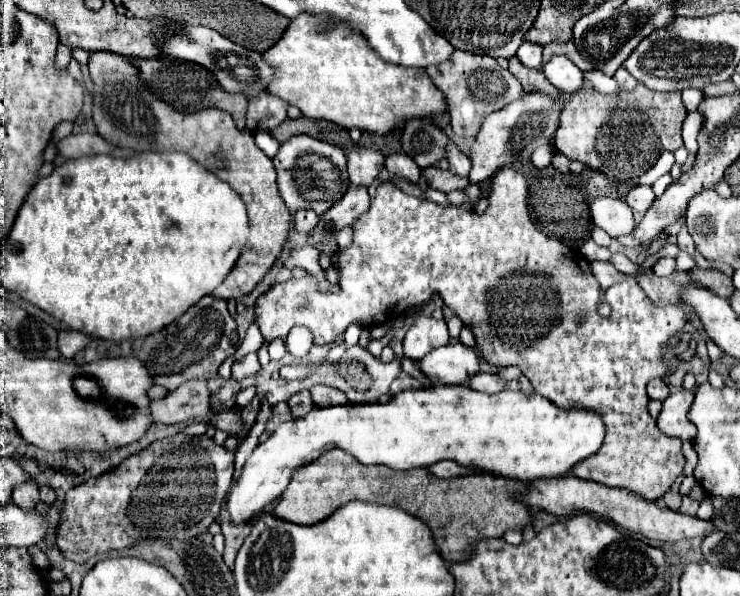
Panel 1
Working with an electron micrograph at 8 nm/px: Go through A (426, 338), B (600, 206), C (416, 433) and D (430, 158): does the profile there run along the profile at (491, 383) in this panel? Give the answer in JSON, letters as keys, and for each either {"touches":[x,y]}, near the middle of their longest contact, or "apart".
{"A":"apart","B":"apart","C":{"touches":[483,392]},"D":"apart"}

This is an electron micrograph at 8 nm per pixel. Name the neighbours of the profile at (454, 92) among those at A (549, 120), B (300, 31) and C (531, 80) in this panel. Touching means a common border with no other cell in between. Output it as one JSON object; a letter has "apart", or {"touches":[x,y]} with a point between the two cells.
{"A":{"touches":[492,112]},"B":{"touches":[438,88]},"C":{"touches":[516,78]}}

